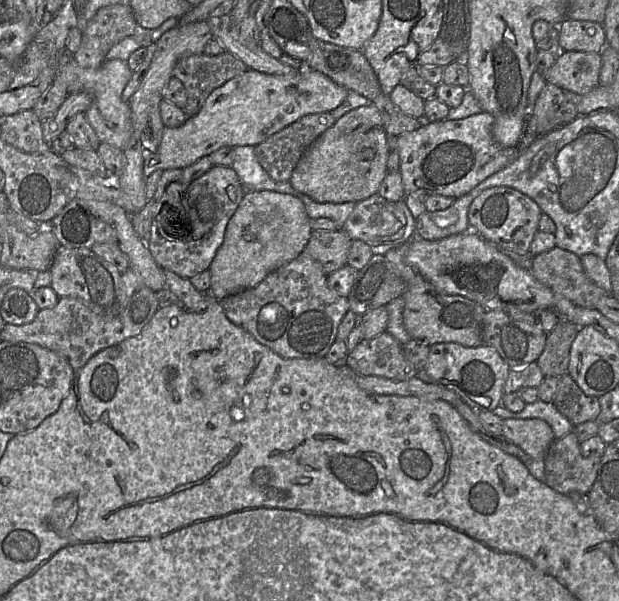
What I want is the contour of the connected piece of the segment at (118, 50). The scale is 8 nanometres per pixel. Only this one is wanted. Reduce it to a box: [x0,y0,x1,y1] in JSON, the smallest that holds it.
[106,18,177,61]

